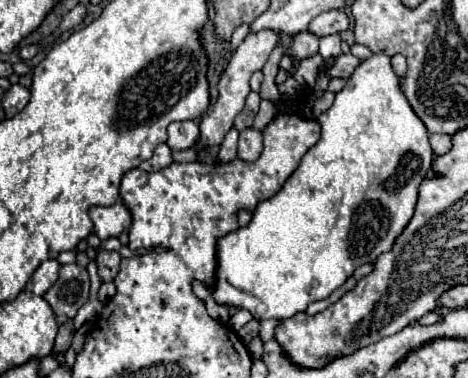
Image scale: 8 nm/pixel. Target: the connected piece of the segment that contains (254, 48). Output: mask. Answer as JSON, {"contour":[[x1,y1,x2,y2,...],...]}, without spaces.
{"contour":[[259,31,259,33,249,33,245,37,245,41,237,47,237,51,233,53,233,57,231,57,231,61,229,61,229,65,227,65,227,69,221,75,221,81,217,85,217,89,219,89,217,101,201,117,201,139,205,145,219,145,223,141,223,137,227,135,227,131,233,127,233,119,243,109,245,97,251,91,249,89,249,77,255,71,263,69,267,57,271,55,271,51,277,45,277,39,279,39,279,35,275,31]]}

